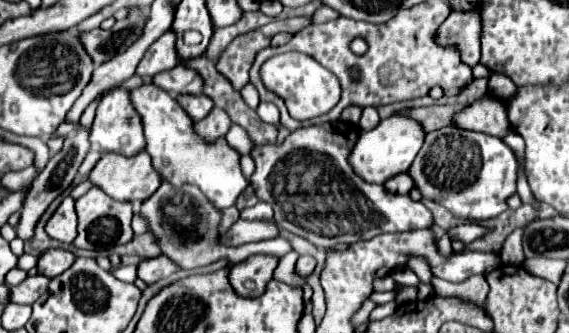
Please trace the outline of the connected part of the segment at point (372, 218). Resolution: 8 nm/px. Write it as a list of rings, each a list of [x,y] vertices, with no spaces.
[[[326,122],[300,128],[282,144],[254,146],[250,156],[256,164],[250,184],[258,200],[272,204],[274,222],[312,242],[316,248],[332,248],[340,242],[370,240],[384,232],[410,232],[434,224],[430,210],[410,196],[388,192],[380,184],[368,184],[348,164],[358,128],[346,122]]]

